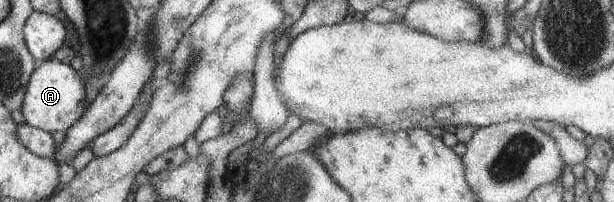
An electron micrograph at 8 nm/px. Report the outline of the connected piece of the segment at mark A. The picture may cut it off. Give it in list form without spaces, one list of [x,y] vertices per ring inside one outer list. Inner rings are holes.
[[[51,57],[37,64],[36,72],[29,81],[21,112],[28,125],[53,134],[55,131],[67,131],[73,127],[87,111],[85,102],[86,88],[81,73],[75,71],[69,62],[63,63]]]

